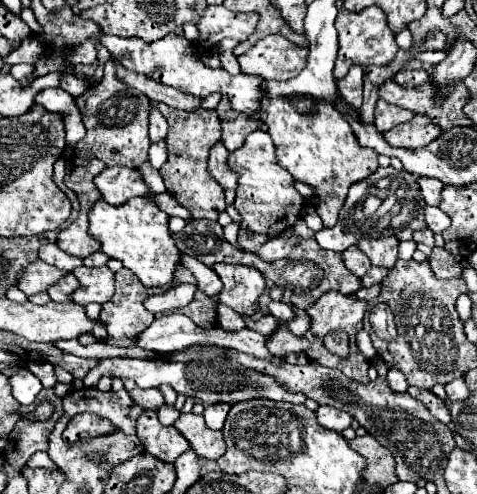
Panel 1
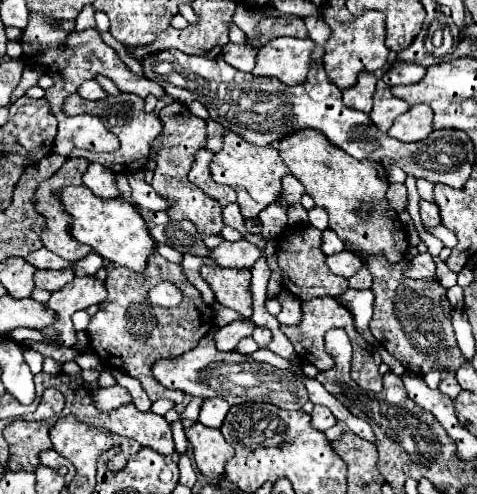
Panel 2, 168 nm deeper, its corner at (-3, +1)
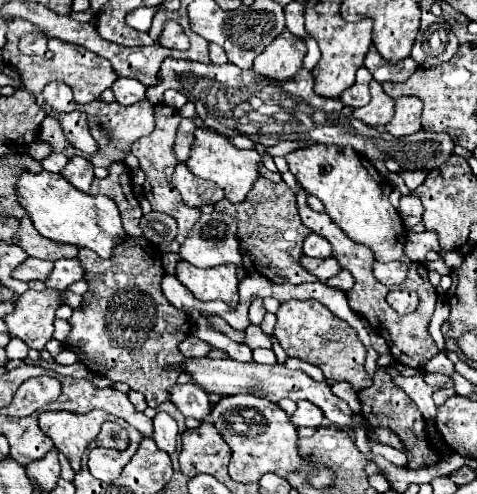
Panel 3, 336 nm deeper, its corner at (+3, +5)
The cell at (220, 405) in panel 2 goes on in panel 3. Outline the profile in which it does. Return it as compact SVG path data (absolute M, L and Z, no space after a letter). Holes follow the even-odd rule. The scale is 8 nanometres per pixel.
M174 384L168 388L168 400L184 414L196 420L204 420L212 410L208 394L196 384Z

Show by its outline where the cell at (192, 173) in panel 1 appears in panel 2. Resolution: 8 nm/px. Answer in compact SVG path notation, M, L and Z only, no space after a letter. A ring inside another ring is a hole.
M172 102L160 110L160 120L164 124L164 138L162 144L158 146L158 158L156 158L156 170L154 170L154 180L152 188L162 194L164 198L172 200L174 206L168 210L168 216L172 220L192 220L198 228L200 234L210 236L210 234L220 234L224 228L222 222L222 206L218 200L212 196L204 194L200 188L196 188L188 180L188 172L196 160L196 152L206 146L208 134L206 134L206 120L194 116L186 104Z

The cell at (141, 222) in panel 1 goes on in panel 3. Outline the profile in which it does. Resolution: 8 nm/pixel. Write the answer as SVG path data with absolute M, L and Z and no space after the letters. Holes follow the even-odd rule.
M22 170L16 182L16 196L20 206L28 212L34 228L54 242L90 248L100 258L108 258L112 250L126 238L126 232L122 232L118 206L110 198L88 196L84 192L78 192L60 174L52 174L48 170L32 174L28 170Z

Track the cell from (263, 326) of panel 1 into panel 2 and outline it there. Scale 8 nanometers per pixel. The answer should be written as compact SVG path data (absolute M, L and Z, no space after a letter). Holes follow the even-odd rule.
M234 320L230 324L226 324L224 328L220 328L216 332L216 346L218 350L222 352L228 352L228 350L234 350L236 344L246 338L246 336L252 336L256 324L252 320Z

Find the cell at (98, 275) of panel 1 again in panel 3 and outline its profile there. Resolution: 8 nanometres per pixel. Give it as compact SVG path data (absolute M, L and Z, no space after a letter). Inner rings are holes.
M28 290L14 302L14 310L2 320L10 338L20 338L28 348L42 350L54 332L54 312L62 304L60 292Z

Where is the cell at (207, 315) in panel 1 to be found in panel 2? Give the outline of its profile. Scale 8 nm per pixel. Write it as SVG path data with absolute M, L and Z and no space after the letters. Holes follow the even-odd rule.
M152 254L148 272L144 272L144 276L136 276L136 272L130 272L128 268L118 264L106 264L106 268L108 268L106 276L108 300L100 304L100 310L92 316L92 322L86 330L90 336L90 348L100 356L104 366L120 368L124 372L130 372L130 376L134 376L136 380L140 380L144 392L152 402L160 398L168 398L176 404L182 402L186 394L168 390L162 384L158 384L150 368L158 358L174 358L196 348L200 338L204 338L214 328L212 308L204 304L200 290L192 282L188 282L182 266L168 262L160 254ZM164 280L174 282L184 292L184 300L178 308L166 310L152 306L148 302L146 298L148 288Z

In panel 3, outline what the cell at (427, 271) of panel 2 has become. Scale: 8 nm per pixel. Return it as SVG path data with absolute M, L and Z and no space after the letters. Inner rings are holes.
M374 262L372 264L372 274L378 282L382 282L384 286L398 286L404 282L408 272L408 264L402 262L390 262L390 264L382 264L382 262Z

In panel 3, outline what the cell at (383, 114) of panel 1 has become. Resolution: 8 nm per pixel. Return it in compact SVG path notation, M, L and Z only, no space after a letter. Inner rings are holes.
M376 80L370 82L370 94L372 94L370 104L354 108L352 116L368 126L386 126L394 116L394 100L384 94L382 84Z

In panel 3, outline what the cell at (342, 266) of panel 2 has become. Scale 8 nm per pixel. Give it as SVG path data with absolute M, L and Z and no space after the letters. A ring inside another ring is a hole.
M302 256L302 258L300 258L300 266L302 266L306 272L310 272L312 276L316 276L320 282L326 282L328 278L332 278L334 274L340 272L338 262L336 262L332 256L326 258L326 260L314 260L314 258Z

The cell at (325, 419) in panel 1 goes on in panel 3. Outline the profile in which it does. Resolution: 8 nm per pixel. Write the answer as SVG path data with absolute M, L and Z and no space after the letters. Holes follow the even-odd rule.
M298 402L298 408L296 412L290 416L290 422L294 426L310 426L310 428L318 428L322 426L324 422L324 416L322 416L322 410L310 402Z

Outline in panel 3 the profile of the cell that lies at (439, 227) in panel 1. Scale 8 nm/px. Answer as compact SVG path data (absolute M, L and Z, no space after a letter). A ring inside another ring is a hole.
M414 194L402 196L398 212L400 212L402 218L406 218L406 216L422 216L422 202Z

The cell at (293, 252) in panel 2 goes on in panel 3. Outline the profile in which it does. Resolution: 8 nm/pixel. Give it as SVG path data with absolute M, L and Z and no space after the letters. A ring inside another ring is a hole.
M258 178L242 204L220 200L214 204L214 208L218 212L230 212L236 218L240 252L248 254L254 262L254 268L270 282L314 282L314 276L304 272L304 268L298 264L302 256L302 242L310 234L310 230L306 230L306 226L298 220L294 192L288 192L288 186L276 184L268 178Z

